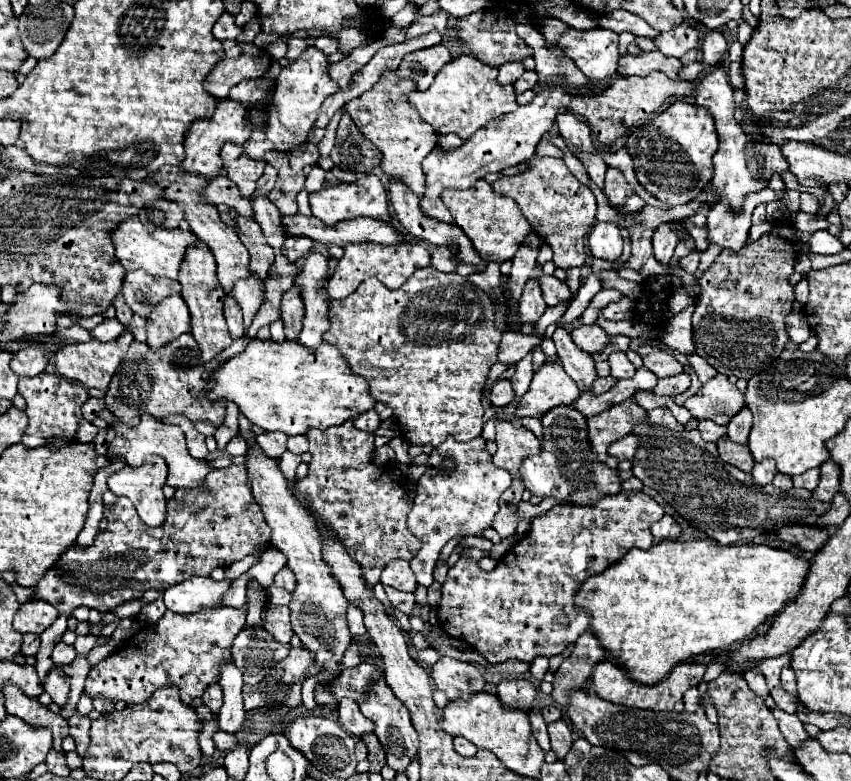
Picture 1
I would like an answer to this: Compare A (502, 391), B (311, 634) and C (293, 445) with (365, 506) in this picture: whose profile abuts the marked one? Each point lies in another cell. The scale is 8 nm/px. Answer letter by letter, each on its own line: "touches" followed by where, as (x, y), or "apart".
A: apart
B: touches (298, 499)
C: touches (308, 441)

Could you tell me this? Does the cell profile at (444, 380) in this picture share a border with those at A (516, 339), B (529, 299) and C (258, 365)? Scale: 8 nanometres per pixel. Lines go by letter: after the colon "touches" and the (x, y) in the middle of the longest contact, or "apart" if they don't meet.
A: touches (497, 346)
B: apart
C: touches (351, 368)

